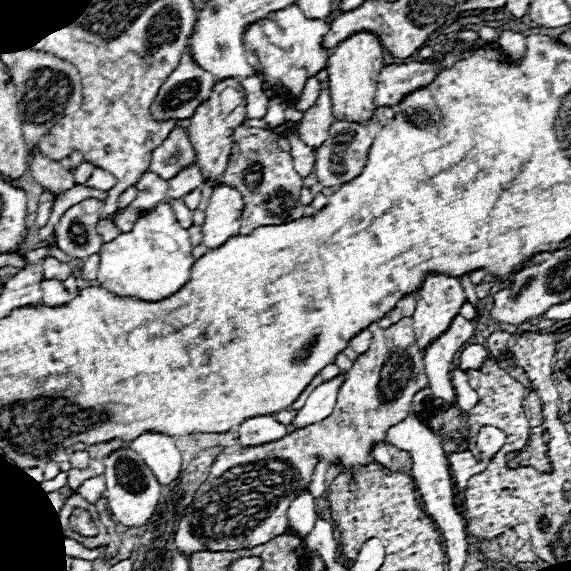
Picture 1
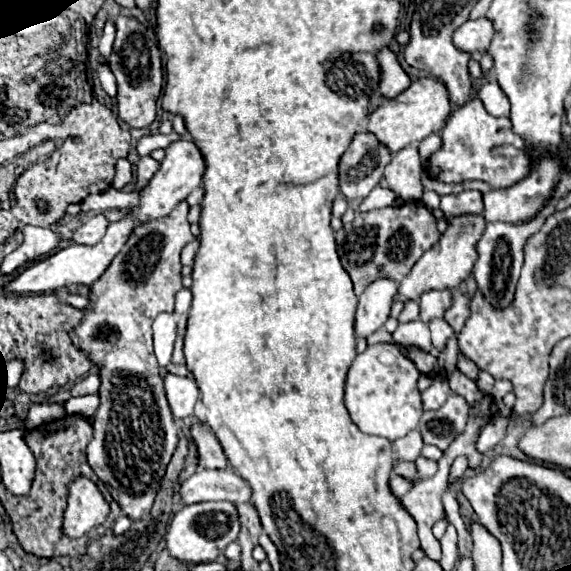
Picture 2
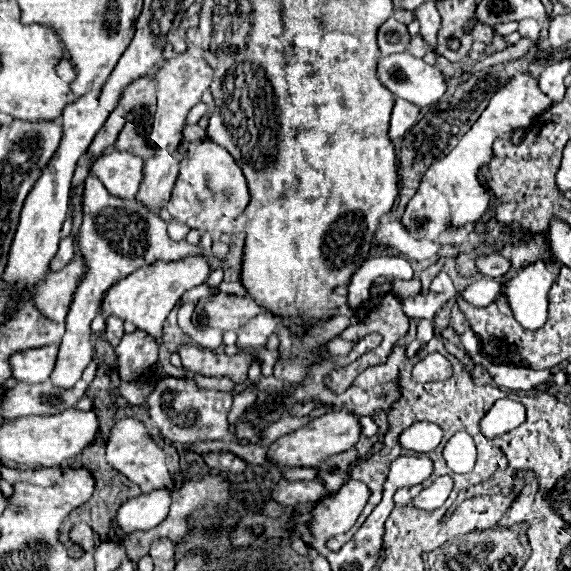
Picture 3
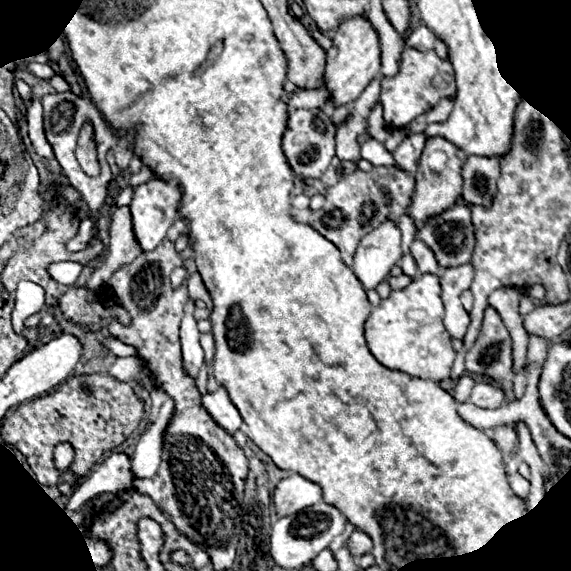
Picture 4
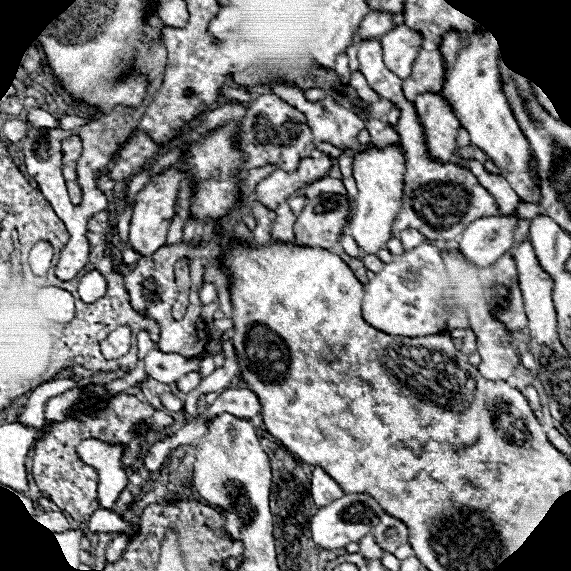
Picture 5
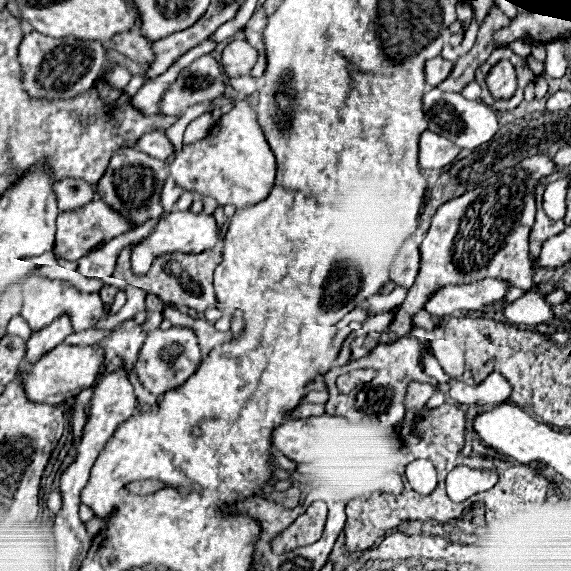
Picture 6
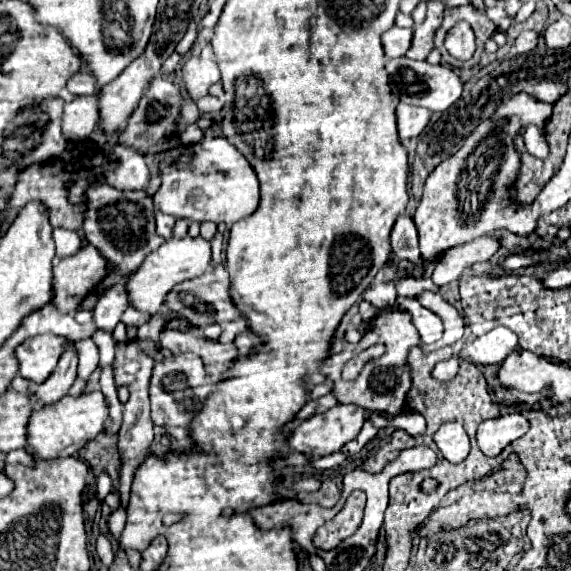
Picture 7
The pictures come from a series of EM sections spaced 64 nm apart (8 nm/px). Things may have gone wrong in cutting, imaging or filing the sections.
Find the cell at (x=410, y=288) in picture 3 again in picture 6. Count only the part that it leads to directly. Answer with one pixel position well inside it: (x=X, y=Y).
(x=450, y=358)

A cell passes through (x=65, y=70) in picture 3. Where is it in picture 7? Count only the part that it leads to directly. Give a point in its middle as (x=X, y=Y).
(x=82, y=85)

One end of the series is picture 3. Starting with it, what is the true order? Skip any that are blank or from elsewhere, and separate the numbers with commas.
3, 5, 7, 6, 4, 1, 2

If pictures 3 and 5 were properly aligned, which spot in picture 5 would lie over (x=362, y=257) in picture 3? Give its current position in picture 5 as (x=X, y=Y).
(x=247, y=362)

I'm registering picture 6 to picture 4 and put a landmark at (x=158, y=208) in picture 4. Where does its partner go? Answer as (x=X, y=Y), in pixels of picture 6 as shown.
(x=311, y=435)

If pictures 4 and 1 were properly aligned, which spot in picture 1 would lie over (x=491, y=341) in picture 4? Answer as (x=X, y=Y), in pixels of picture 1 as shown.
(x=84, y=215)

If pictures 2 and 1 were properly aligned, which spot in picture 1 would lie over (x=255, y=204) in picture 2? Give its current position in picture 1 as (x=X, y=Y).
(x=369, y=264)

